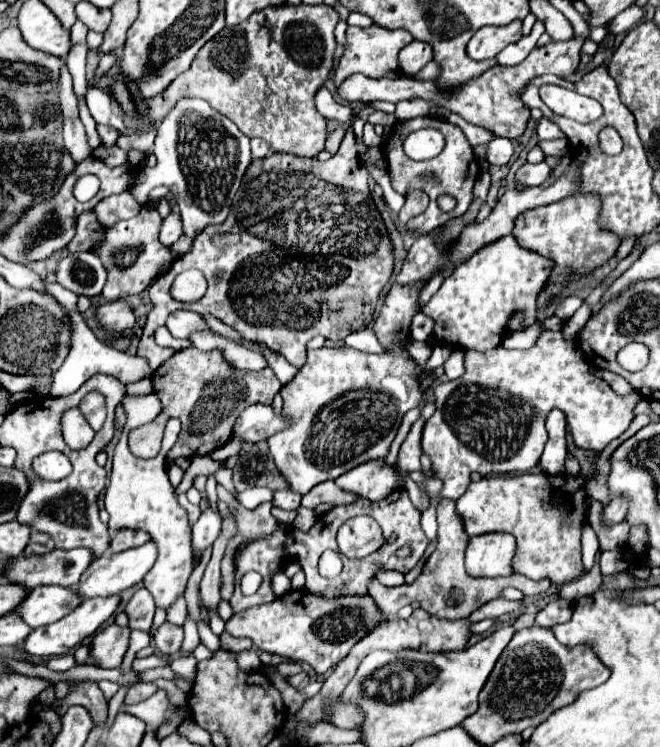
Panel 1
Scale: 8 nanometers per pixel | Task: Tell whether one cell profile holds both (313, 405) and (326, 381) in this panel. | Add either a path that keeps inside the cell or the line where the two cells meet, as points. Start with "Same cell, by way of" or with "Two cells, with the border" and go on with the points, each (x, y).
Same cell, by way of (321, 393)

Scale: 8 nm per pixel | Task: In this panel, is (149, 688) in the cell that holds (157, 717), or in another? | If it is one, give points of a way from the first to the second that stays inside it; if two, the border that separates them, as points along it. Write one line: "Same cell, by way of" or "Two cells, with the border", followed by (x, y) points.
Two cells, with the border (124, 704), (133, 705), (141, 703), (142, 701), (148, 699), (148, 697), (154, 695), (154, 693), (156, 693), (156, 691), (159, 689)

